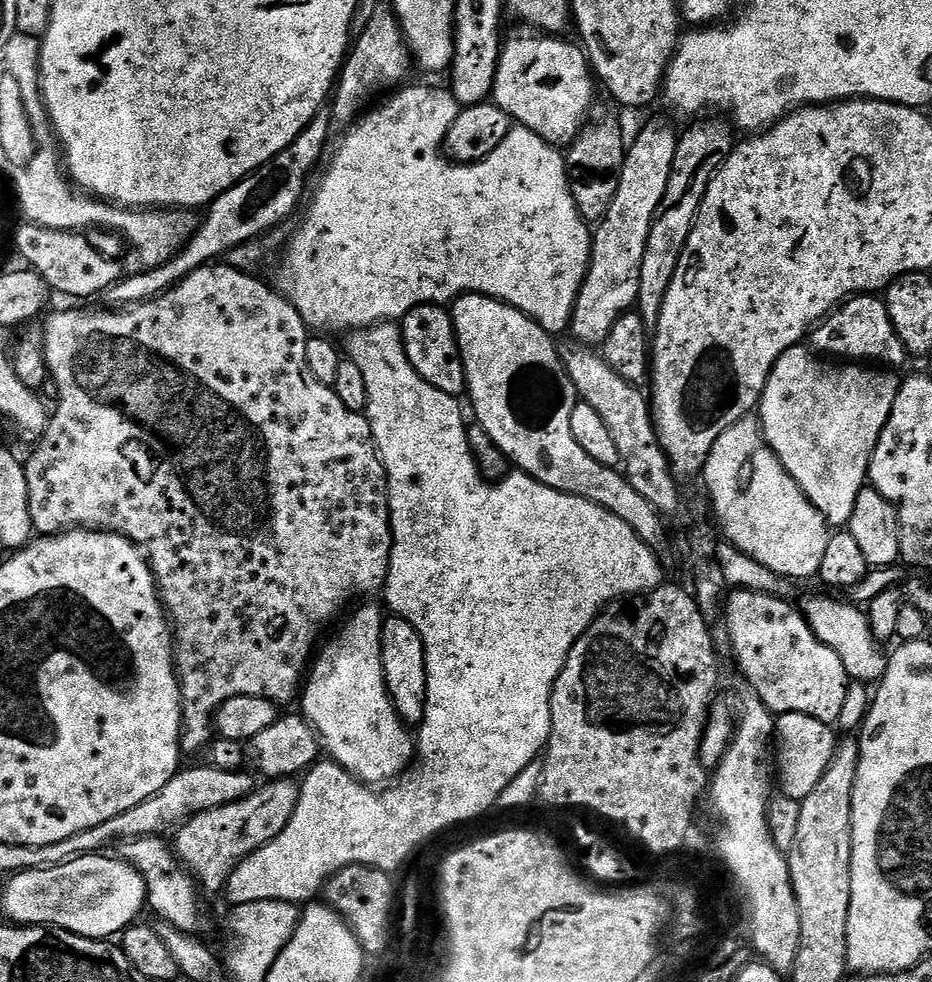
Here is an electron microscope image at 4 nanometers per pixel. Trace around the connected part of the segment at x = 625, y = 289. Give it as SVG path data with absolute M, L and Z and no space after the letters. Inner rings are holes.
M652 120L637 134L636 141L627 145L614 202L610 202L610 210L606 210L592 232L592 261L572 311L570 332L582 344L603 345L610 326L636 304L642 254L646 254L650 226L654 226L662 194L666 194L670 182L677 139L678 131L670 121Z

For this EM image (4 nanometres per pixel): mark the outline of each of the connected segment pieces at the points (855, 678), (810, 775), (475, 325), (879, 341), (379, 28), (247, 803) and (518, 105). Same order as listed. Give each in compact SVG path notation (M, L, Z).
M808 596L804 601L799 601L798 607L804 613L810 630L838 658L842 658L842 666L846 666L846 674L852 682L878 682L884 677L884 671L888 665L888 656L883 652L881 641L872 637L872 627L868 621L867 611L847 599L831 600L828 596Z
M786 712L776 716L774 764L778 769L778 788L785 797L798 801L805 800L814 790L814 786L818 786L818 782L822 782L822 774L826 774L826 770L834 758L838 739L837 733L834 734L832 731L834 731L833 725L823 724L818 718L810 718L801 712Z
M463 292L451 301L450 311L464 363L466 396L472 399L472 408L476 411L475 423L484 428L496 447L519 471L528 473L554 490L586 498L610 510L610 514L618 514L618 518L622 518L622 522L634 529L642 542L646 542L646 546L650 546L650 550L660 559L661 565L668 566L672 560L672 548L668 545L667 534L664 533L665 521L657 509L634 486L630 486L623 471L594 462L594 458L590 458L590 454L586 454L586 450L582 450L582 446L574 442L574 434L570 430L570 414L574 414L578 397L574 382L560 360L557 341L552 341L555 339L548 331L538 326L538 322L534 322L526 314L522 314L522 310L483 296L481 292Z
M857 294L845 300L812 329L810 344L817 353L827 354L832 358L847 358L852 362L896 366L892 364L900 364L906 360L902 342L894 330L894 322L890 322L888 305L876 294Z
M380 6L371 13L368 25L359 32L354 40L354 47L349 51L344 67L338 77L338 83L334 88L334 99L331 101L331 115L337 116L345 122L351 121L357 115L359 104L367 105L375 92L383 93L385 90L395 89L403 85L408 76L408 64L410 65L410 53L404 39L404 33L400 30L400 21L396 13L387 7Z
M272 778L264 782L261 788L260 785L253 787L252 793L238 802L194 814L175 829L174 851L176 857L192 873L197 885L205 893L223 893L224 884L230 878L232 871L254 850L258 850L263 844L268 844L274 838L278 838L278 834L282 834L282 830L286 830L286 826L298 806L299 797L300 784L295 779Z
M528 34L516 36L513 40L505 39L500 49L498 74L494 78L491 99L521 128L529 128L538 134L547 144L567 146L575 140L584 127L593 107L592 84L594 73L588 57L581 45L567 44L552 34Z

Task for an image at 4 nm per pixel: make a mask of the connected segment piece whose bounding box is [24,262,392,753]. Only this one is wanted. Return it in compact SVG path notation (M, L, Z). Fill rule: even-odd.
M213 262L203 268L194 270L186 278L182 278L173 288L167 288L161 296L152 300L144 300L141 304L129 304L117 307L112 312L79 312L72 308L69 312L56 312L42 327L44 360L47 364L48 375L51 383L56 383L60 391L60 401L51 413L48 428L44 437L31 449L32 457L24 464L26 474L26 490L28 491L28 505L32 527L37 533L52 536L56 532L63 532L69 528L90 528L97 532L116 532L131 540L145 556L152 566L152 577L156 579L156 586L160 593L160 603L164 605L171 623L174 625L174 663L176 676L180 679L180 746L185 753L200 752L207 749L214 736L213 716L217 709L230 698L239 696L261 696L272 701L277 706L285 706L292 699L297 699L297 689L301 687L302 677L310 664L310 657L317 647L316 639L320 636L320 624L332 620L351 600L359 601L361 598L372 598L381 591L388 577L388 567L392 561L392 523L388 513L388 475L380 461L380 454L376 451L376 443L370 430L370 422L364 412L351 412L342 406L336 391L327 384L318 382L314 374L310 374L310 366L306 366L306 342L310 329L298 310L290 301L284 299L279 292L268 288L260 280L248 276L247 271L232 267L227 262Z

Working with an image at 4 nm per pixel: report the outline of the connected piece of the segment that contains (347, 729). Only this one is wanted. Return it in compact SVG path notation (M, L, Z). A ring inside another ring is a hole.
M376 602L361 603L344 629L315 653L302 688L302 715L316 729L323 751L331 759L361 784L384 786L403 777L413 763L414 736L408 733L409 725L400 719L386 687L380 657L386 616L379 603L372 603Z

